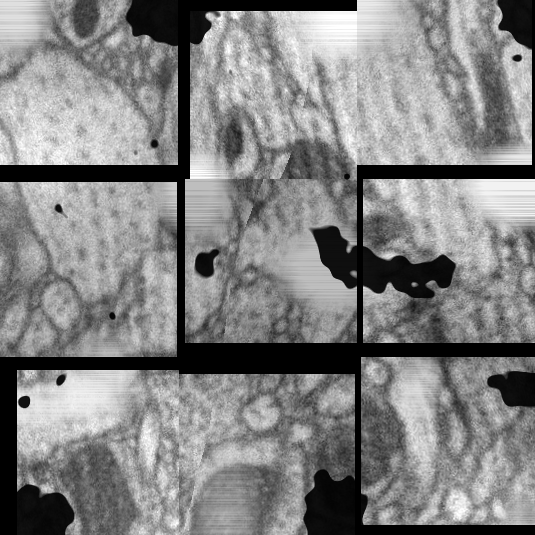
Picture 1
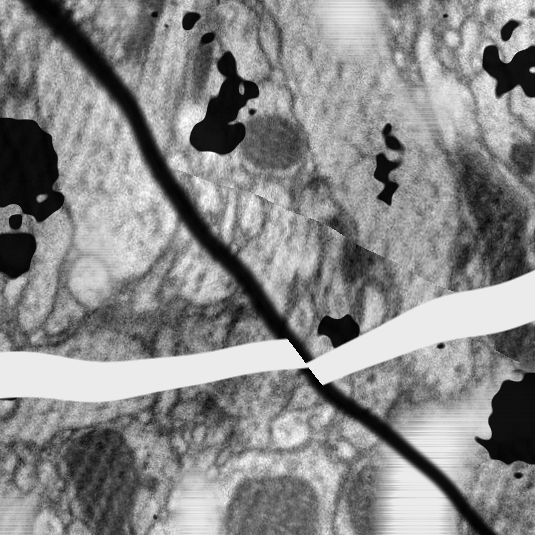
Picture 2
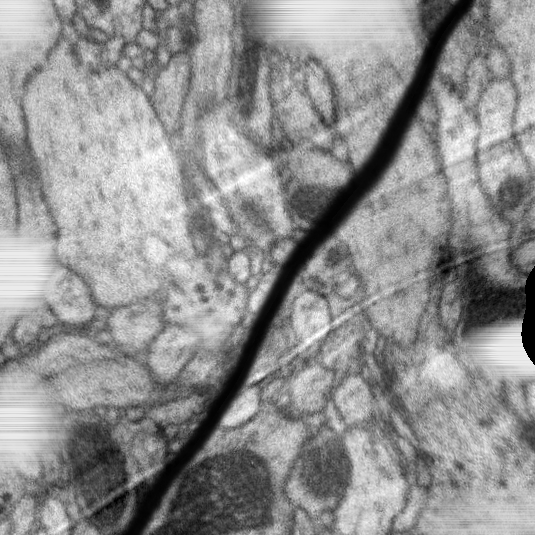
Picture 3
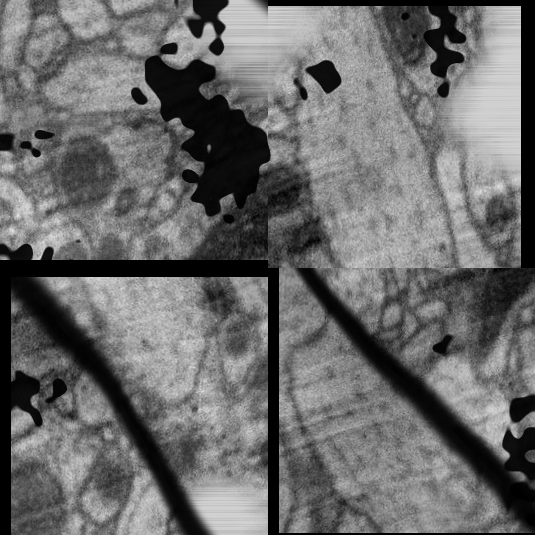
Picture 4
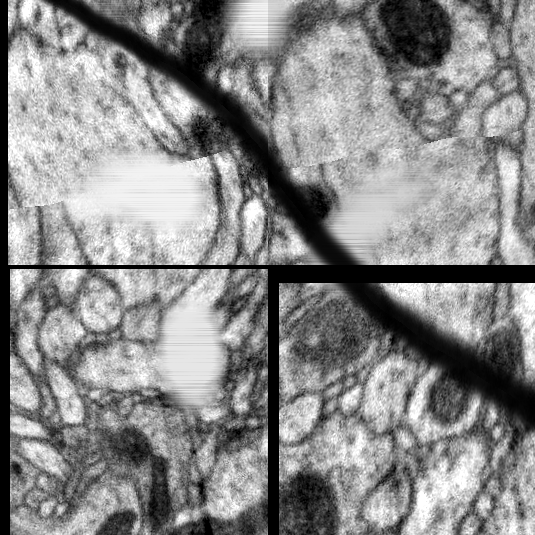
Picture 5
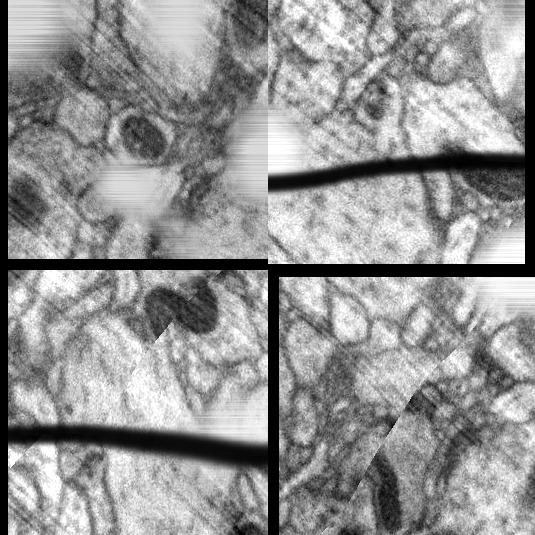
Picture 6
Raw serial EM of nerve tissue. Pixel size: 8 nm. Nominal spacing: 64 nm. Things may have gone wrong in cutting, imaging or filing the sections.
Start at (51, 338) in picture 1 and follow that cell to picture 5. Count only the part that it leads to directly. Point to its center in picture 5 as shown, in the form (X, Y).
(62, 331)

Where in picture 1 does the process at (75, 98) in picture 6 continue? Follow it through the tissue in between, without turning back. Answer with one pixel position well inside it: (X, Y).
(341, 397)

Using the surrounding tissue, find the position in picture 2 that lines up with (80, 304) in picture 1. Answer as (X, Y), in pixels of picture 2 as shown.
(112, 276)

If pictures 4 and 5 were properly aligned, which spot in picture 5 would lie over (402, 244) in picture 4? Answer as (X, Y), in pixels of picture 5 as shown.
(441, 243)

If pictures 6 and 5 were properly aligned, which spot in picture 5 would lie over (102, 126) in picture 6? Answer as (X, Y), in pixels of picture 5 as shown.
(404, 400)

